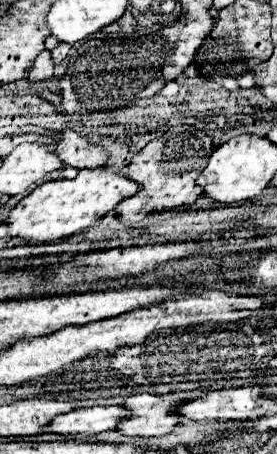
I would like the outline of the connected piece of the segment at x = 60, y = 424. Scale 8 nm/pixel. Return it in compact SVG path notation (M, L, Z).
M87 407L75 409L65 415L57 415L47 425L47 433L57 435L97 435L115 429L117 423L127 415L123 407Z

